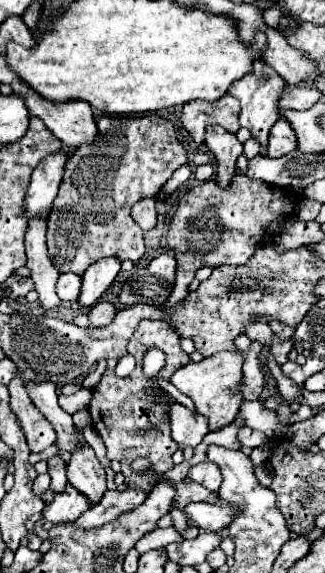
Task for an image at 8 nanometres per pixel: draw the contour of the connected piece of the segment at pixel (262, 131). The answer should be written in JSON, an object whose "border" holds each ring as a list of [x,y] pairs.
{"border":[[[255,60],[251,66],[251,72],[245,74],[245,78],[235,80],[231,84],[231,96],[235,96],[241,102],[241,112],[239,112],[239,124],[249,128],[253,138],[257,138],[261,142],[261,154],[267,154],[267,136],[271,126],[277,122],[279,112],[277,112],[277,98],[281,94],[285,86],[285,80],[275,74],[275,70],[271,70],[271,66],[267,66],[263,60]]]}

